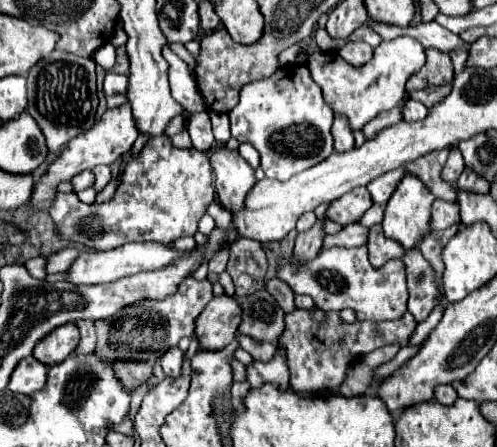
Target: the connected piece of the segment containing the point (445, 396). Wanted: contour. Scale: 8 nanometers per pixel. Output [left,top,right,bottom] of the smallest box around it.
[435,386,457,404]

